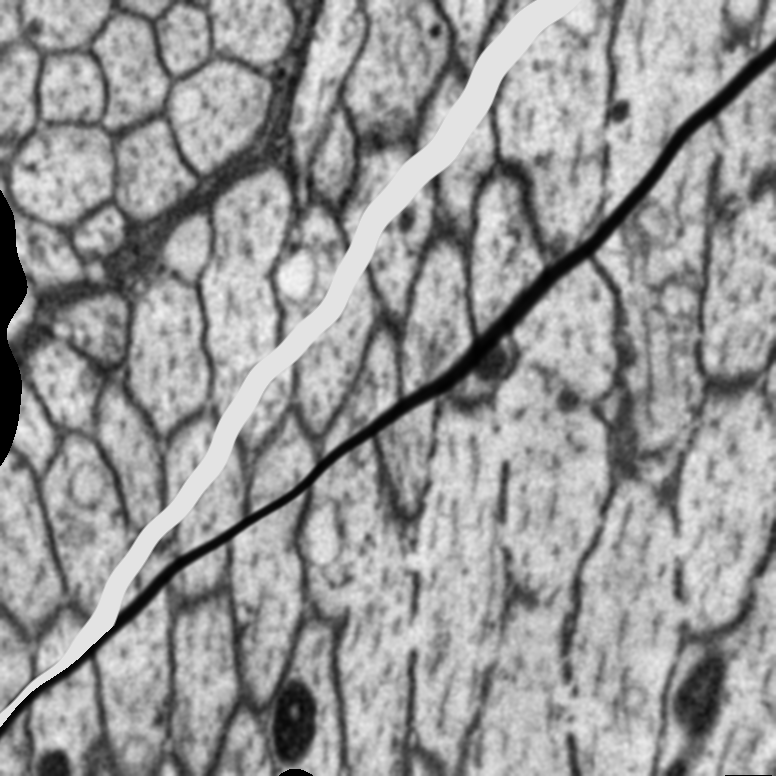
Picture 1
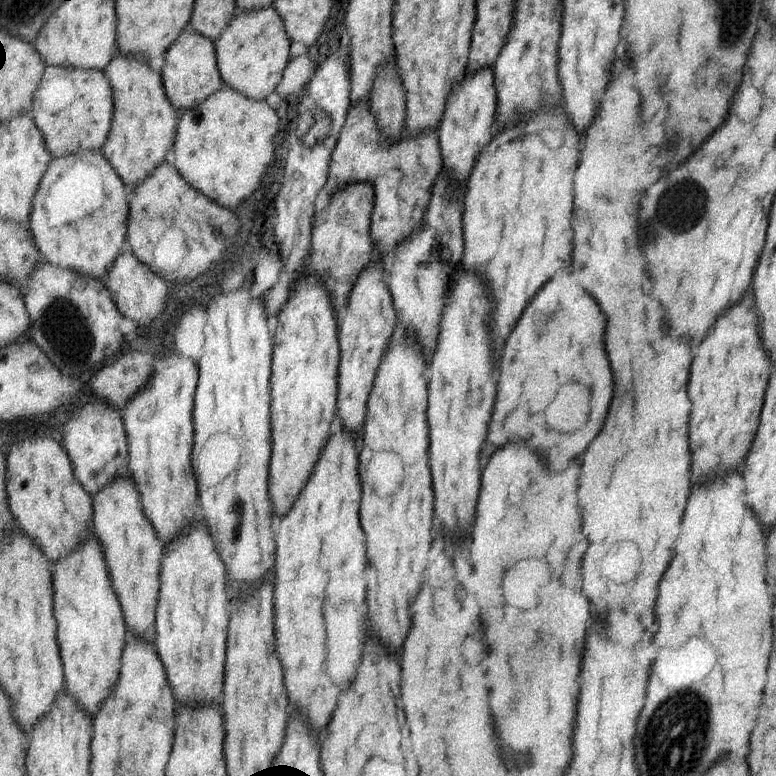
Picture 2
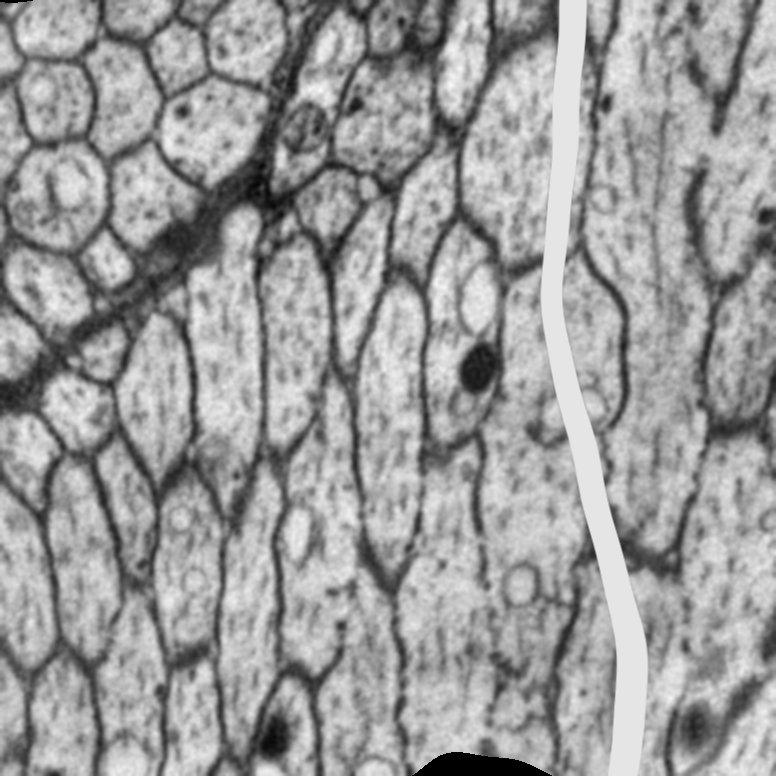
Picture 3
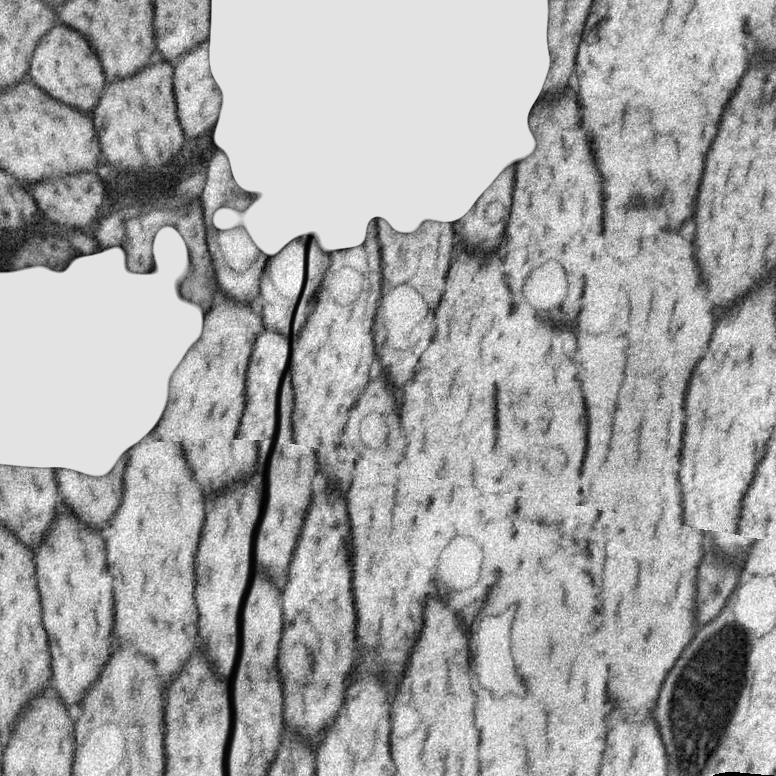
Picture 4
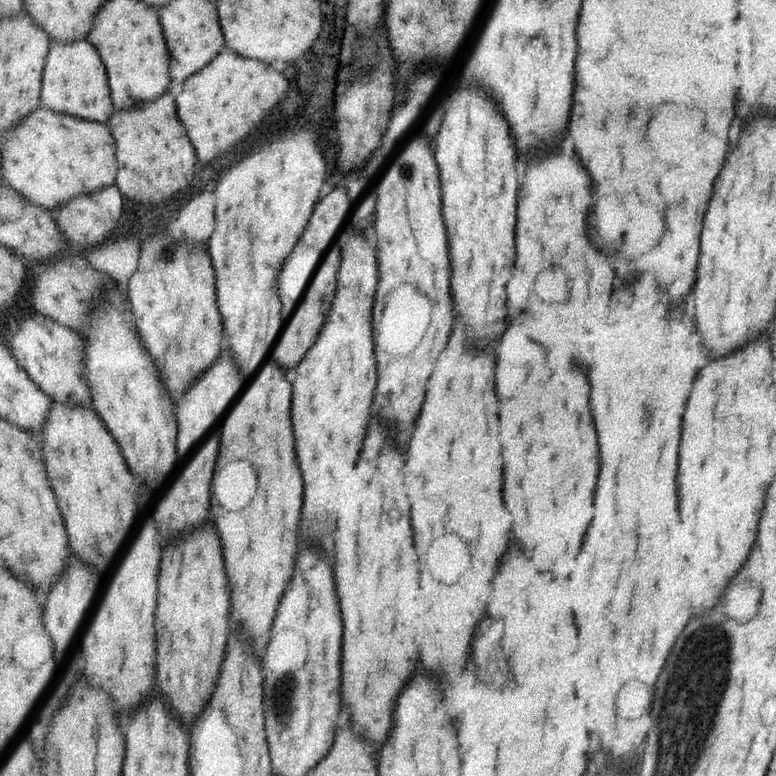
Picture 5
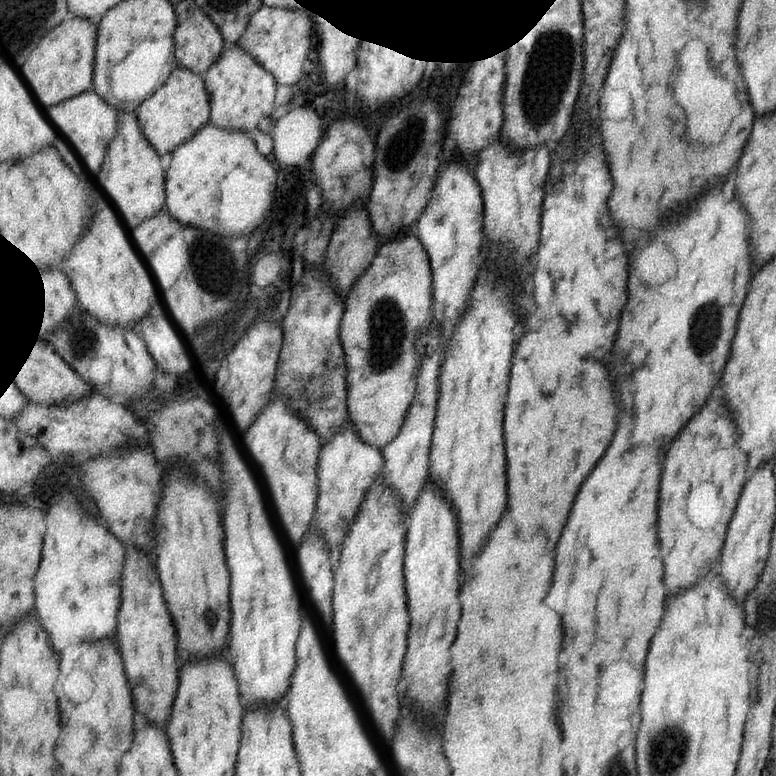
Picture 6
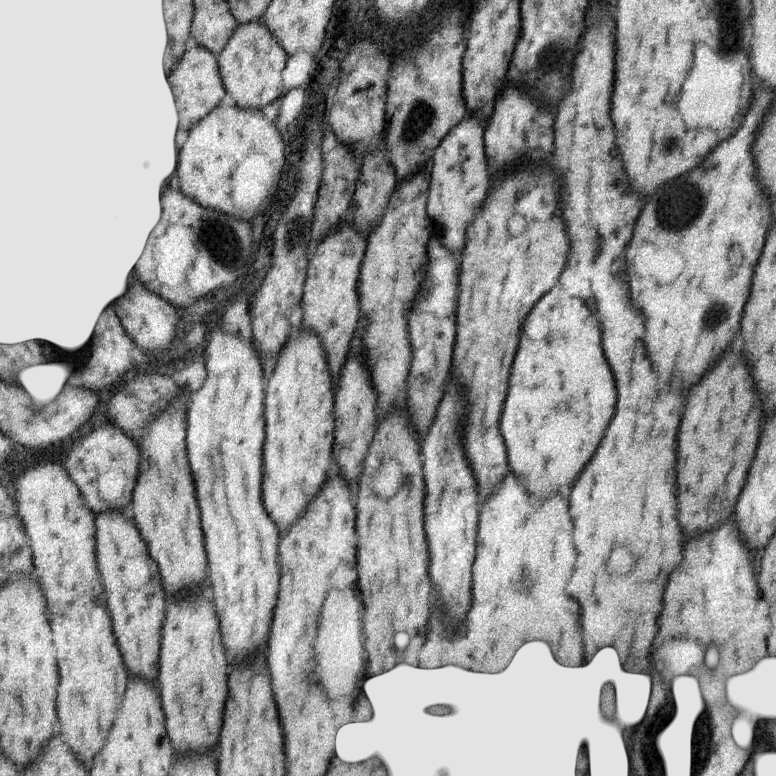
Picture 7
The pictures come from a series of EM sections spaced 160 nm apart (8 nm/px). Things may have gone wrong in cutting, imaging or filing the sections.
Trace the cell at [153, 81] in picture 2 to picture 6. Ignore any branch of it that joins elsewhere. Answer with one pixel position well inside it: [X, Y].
[132, 187]

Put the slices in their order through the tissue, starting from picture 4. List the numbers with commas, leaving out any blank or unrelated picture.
4, 5, 1, 3, 2, 7, 6

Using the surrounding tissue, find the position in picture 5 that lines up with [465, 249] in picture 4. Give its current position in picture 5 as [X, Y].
[472, 246]

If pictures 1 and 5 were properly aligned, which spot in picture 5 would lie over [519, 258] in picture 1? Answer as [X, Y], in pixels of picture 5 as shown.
[485, 228]

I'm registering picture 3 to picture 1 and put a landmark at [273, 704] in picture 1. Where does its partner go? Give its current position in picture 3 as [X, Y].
[257, 706]

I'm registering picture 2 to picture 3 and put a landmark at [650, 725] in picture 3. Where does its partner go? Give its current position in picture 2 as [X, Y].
[633, 726]

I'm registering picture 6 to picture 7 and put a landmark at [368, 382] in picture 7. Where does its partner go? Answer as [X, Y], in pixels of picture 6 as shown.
[357, 388]

